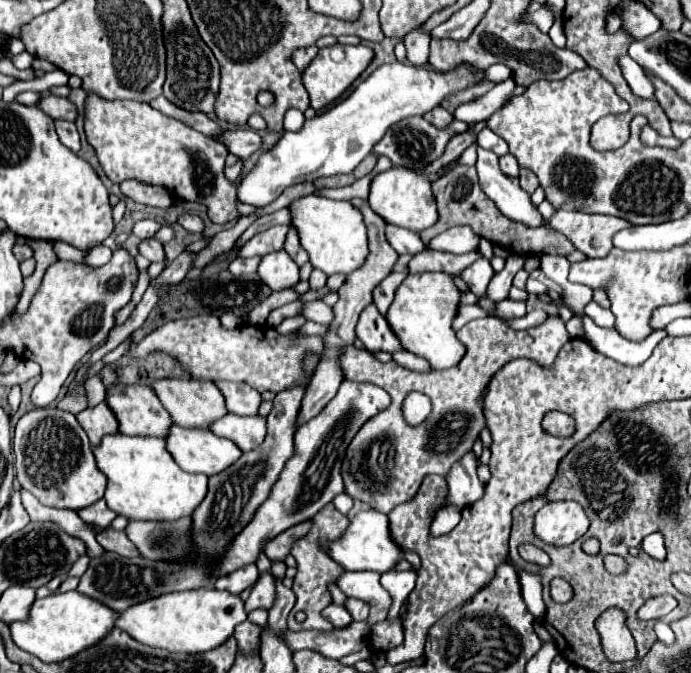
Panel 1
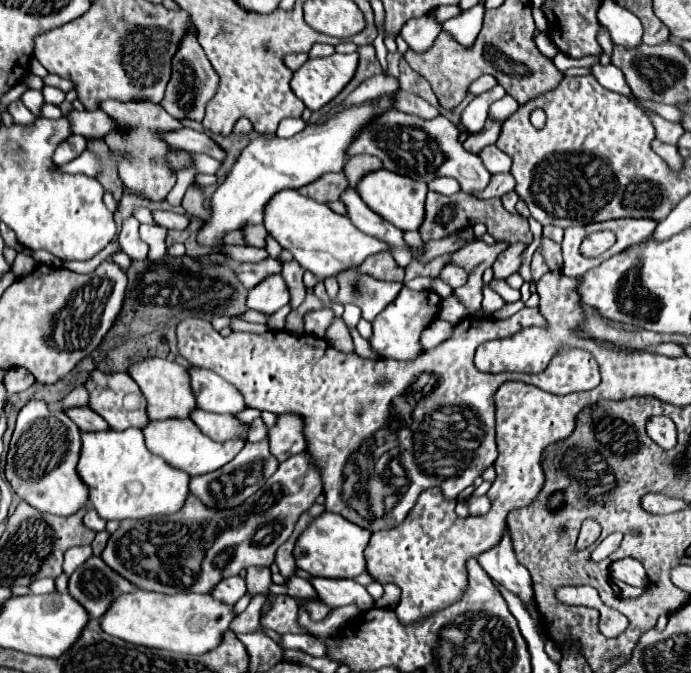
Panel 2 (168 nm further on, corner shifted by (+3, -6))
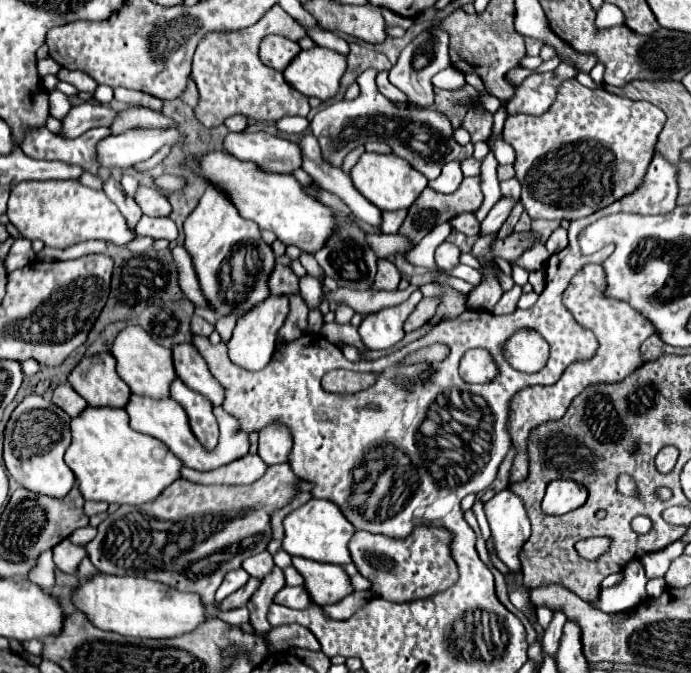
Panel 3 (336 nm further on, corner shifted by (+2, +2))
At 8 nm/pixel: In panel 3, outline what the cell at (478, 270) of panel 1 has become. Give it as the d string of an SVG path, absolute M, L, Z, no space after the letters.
M443 242L439 248L437 248L437 252L435 252L435 262L437 262L437 266L439 266L439 270L445 270L445 272L449 272L449 270L453 270L455 266L459 266L459 248L455 246L455 244L451 244L451 242Z

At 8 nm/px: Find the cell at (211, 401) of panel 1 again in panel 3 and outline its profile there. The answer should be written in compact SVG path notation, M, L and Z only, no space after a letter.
M127 326L125 330L121 330L111 348L111 354L117 360L117 372L129 384L133 394L155 398L155 400L163 400L171 396L169 394L171 384L173 380L177 380L177 374L173 368L173 352L153 342L153 338L141 326Z

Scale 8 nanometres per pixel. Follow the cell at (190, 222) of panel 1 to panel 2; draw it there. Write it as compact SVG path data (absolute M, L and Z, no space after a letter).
M154 210L152 218L158 226L164 226L168 230L184 230L188 226L188 216L180 216L176 212L166 212L166 210Z

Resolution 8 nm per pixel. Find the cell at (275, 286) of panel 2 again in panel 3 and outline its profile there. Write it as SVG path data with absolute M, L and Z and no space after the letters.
M271 294L263 302L259 302L257 306L253 306L245 314L241 314L239 320L237 320L237 326L233 330L233 336L227 342L231 360L237 366L247 368L247 370L261 370L261 368L265 368L265 364L271 360L271 354L275 350L275 338L277 338L279 328L285 322L287 312L289 312L289 298Z

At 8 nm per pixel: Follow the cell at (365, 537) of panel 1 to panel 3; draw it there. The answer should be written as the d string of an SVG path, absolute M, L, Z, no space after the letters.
M311 498L307 504L293 510L283 520L283 526L285 526L285 538L283 538L281 548L287 554L301 556L301 558L307 558L307 560L315 560L315 562L339 564L339 566L345 566L345 564L351 562L347 542L355 534L355 528L353 528L353 524L349 524L349 520L345 520L341 510L333 502Z

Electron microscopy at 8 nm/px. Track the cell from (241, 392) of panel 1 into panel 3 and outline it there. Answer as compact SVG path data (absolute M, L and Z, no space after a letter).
M179 344L173 348L173 364L177 376L195 392L203 394L213 406L221 406L225 400L225 388L207 368L207 362L201 358L193 344Z

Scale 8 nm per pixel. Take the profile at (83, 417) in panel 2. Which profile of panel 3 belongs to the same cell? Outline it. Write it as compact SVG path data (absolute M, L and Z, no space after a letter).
M69 384L57 386L51 400L53 400L59 408L63 408L71 418L77 418L77 416L87 408L87 402L85 402Z

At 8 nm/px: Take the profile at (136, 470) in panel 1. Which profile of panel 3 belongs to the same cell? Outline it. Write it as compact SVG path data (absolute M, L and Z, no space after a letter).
M85 408L81 416L71 420L71 434L73 442L65 452L65 462L73 470L85 500L145 504L181 478L183 462L161 440L135 432L129 426L129 414L121 408Z

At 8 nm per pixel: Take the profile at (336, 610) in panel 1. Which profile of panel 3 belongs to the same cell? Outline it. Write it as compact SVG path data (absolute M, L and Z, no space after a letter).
M285 586L285 588L281 588L275 596L275 602L289 606L289 608L295 608L295 610L303 610L303 608L309 608L313 604L305 586L295 586L295 588Z

